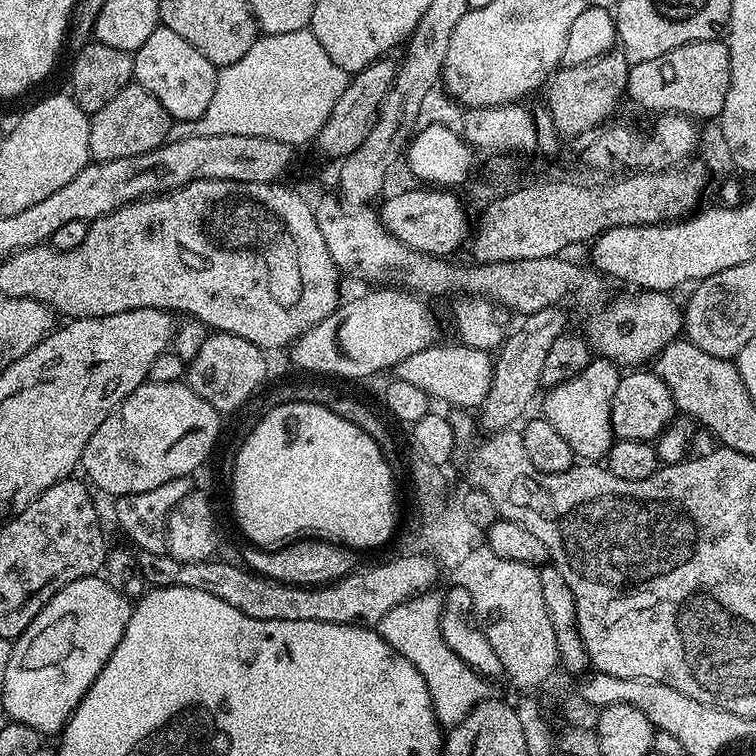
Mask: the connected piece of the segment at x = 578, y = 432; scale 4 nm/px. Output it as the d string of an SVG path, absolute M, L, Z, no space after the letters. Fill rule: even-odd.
M593 358L574 378L558 386L547 389L544 396L543 419L558 430L559 436L574 450L574 454L584 462L600 462L612 449L614 437L610 422L610 406L614 402L614 390L618 390L622 372L612 361Z

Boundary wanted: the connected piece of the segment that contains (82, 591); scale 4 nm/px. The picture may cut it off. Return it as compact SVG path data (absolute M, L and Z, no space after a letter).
M99 575L78 578L74 582L70 582L70 586L62 586L62 590L58 590L58 594L54 594L54 598L50 598L50 602L46 602L46 606L42 606L42 610L34 618L34 622L30 622L30 626L26 626L24 633L12 644L10 662L6 662L6 682L2 686L2 692L4 692L4 712L8 715L7 719L18 724L25 724L26 727L33 728L37 734L44 734L44 732L59 733L74 714L74 710L82 702L82 698L90 690L94 678L98 678L98 674L102 674L102 670L106 666L110 654L114 654L118 642L122 642L124 631L132 617L132 610L133 605L129 600L122 594L118 594L118 590L114 590L114 586L110 586L107 580Z

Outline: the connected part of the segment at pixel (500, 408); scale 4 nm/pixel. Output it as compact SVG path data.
M563 307L538 310L534 314L523 317L520 325L513 327L505 335L504 343L498 349L492 366L490 392L486 394L484 403L478 409L478 424L485 428L485 433L502 432L513 427L512 424L532 404L532 399L541 391L542 365L546 363L546 354L550 354L550 346L554 346L554 338L566 331Z

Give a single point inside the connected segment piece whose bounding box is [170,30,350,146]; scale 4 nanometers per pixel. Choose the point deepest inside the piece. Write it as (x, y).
(284, 87)

